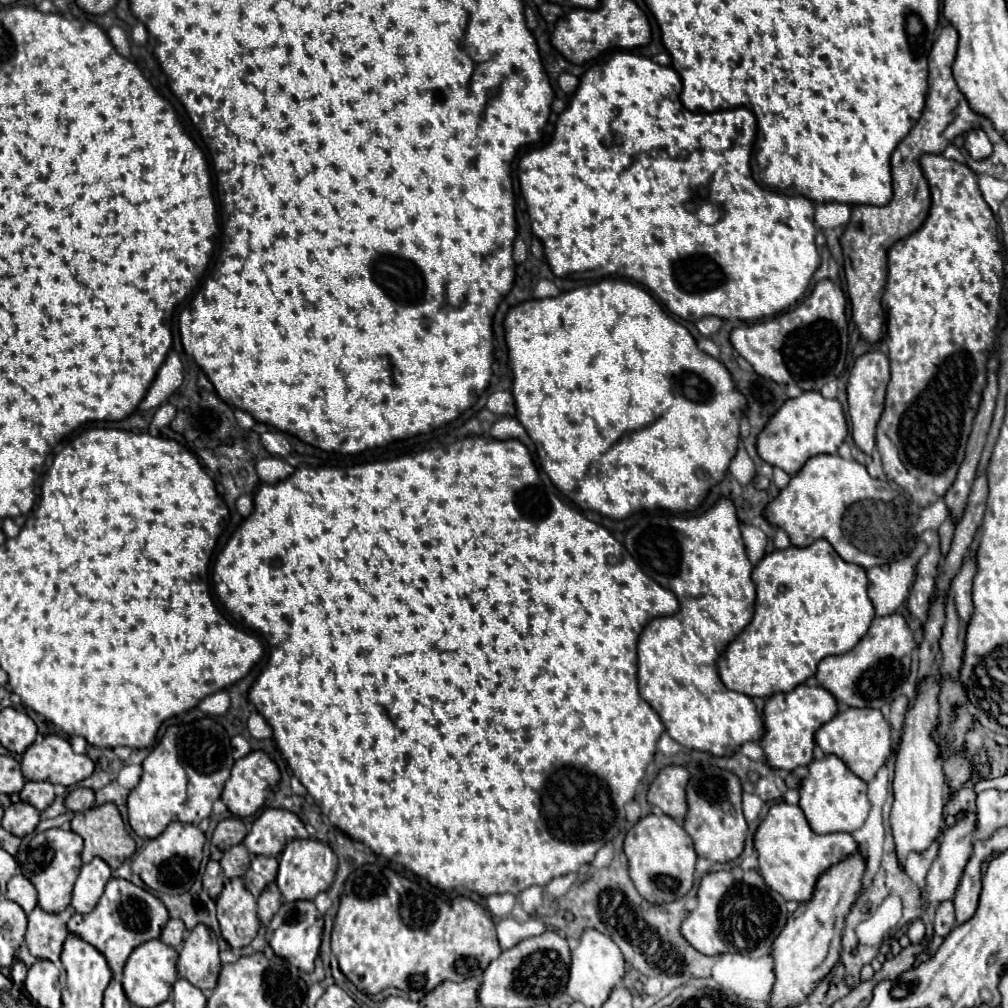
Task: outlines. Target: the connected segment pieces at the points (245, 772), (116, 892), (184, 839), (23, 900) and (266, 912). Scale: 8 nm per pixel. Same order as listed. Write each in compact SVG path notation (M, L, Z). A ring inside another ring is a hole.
M250 751L246 757L234 763L232 775L222 791L222 801L236 817L250 817L264 805L268 793L278 785L278 781L280 781L280 771L276 763L264 751Z
M110 879L104 895L100 897L100 903L96 903L96 907L90 913L84 913L84 915L76 913L68 921L68 929L70 929L70 933L78 935L80 939L84 939L92 947L96 947L106 957L112 973L116 977L120 977L128 955L138 945L142 945L150 939L158 939L162 933L162 927L166 925L168 919L170 919L168 911L158 897L154 897L152 893L148 893L142 887L136 887L132 881Z
M174 821L166 827L166 831L162 835L148 841L148 845L142 849L142 853L134 859L132 869L154 891L186 893L198 875L200 861L202 861L202 847L204 847L204 833L198 829L198 825Z
M14 875L10 881L8 881L8 891L6 891L6 899L18 903L26 913L32 913L32 909L36 907L38 903L38 893L34 889L34 885L22 875Z
M270 883L270 885L262 891L262 895L260 895L260 899L258 899L258 907L260 907L260 917L262 917L262 923L264 923L264 925L270 921L272 913L276 913L278 907L282 905L280 899L282 899L282 895L280 895L280 889L276 887L276 883Z

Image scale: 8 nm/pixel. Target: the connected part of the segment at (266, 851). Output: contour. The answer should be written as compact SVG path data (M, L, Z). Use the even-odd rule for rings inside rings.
M264 809L246 835L244 847L256 855L278 857L284 845L292 839L308 839L302 821L284 809Z

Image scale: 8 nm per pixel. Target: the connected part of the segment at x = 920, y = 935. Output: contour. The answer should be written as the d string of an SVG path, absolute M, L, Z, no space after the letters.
M917 919L909 925L907 936L912 944L918 944L925 938L925 932L926 927L924 923L920 919Z

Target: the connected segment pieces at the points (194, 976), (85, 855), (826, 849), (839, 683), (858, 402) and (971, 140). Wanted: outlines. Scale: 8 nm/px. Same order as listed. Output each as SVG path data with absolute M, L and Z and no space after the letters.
M196 927L186 939L178 959L178 975L188 979L194 987L210 993L218 983L220 973L218 937L210 927Z
M104 803L98 807L92 807L84 813L76 813L72 819L72 831L78 833L84 839L84 851L82 851L82 861L90 863L94 857L104 859L112 869L118 869L136 849L134 839L128 835L124 821L120 817L120 811L114 803Z
M784 801L770 807L766 819L760 823L754 835L754 847L758 851L760 875L764 877L766 885L776 893L780 893L786 901L796 903L810 901L818 877L832 865L860 851L858 843L850 833L830 833L830 835L814 833L802 809L798 805L788 805Z
M902 613L876 617L864 635L864 639L846 655L826 657L818 663L816 679L824 689L828 689L838 701L850 707L876 707L890 703L898 693L910 673L912 651L916 649L914 633L908 627Z
M868 351L860 355L850 371L848 379L848 413L852 419L852 437L856 445L870 455L874 449L874 431L876 423L884 409L884 397L886 397L886 385L890 381L890 359L882 351Z
M972 129L972 131L966 135L964 147L966 147L966 151L970 153L970 157L976 159L976 161L988 159L988 157L992 155L992 143L990 143L990 139L986 137L986 133L984 133L982 129Z

